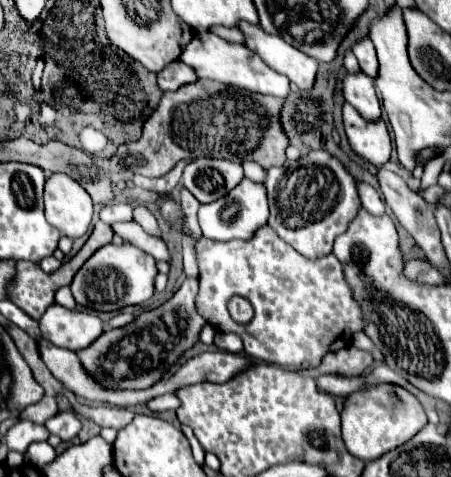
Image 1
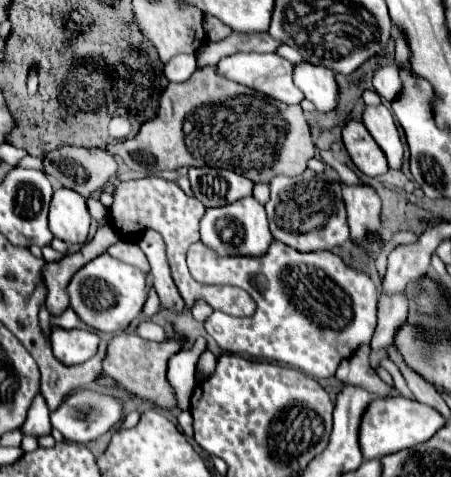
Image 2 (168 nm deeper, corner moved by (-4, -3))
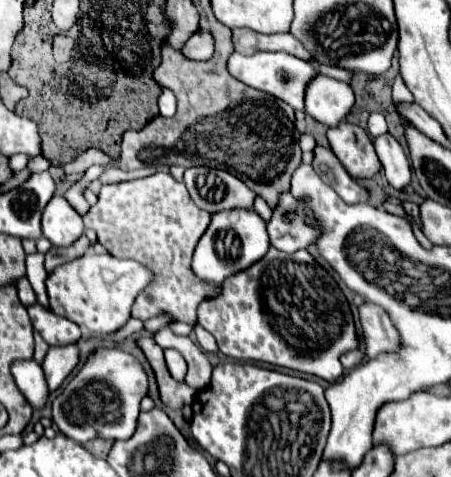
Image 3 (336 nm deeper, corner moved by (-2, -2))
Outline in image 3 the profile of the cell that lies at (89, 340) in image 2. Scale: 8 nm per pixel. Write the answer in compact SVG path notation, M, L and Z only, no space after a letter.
M76 345L66 347L50 347L46 353L46 359L42 363L46 381L50 391L58 389L60 383L68 377L68 373L80 363L80 349Z

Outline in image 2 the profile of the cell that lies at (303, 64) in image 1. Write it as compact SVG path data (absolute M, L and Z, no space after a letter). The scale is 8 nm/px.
M298 64L294 68L294 84L316 106L318 112L332 112L340 102L336 74L314 64Z

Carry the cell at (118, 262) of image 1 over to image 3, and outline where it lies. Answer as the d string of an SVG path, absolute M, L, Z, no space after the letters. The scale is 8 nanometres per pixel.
M86 251L86 255L56 267L46 279L46 289L50 297L50 309L66 319L72 319L82 329L106 337L122 329L130 319L130 309L138 293L150 283L150 273L142 265L130 259L116 259L112 255L96 255Z

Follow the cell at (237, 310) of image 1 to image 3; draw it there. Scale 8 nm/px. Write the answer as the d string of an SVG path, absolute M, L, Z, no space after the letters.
M170 173L102 185L98 203L84 215L84 225L96 231L98 243L102 243L110 255L118 259L134 259L148 271L154 271L154 283L138 295L132 307L132 317L146 321L156 317L160 311L166 311L176 321L184 321L192 327L196 325L198 303L212 299L218 291L222 291L222 285L210 287L210 283L202 283L190 267L194 247L208 223L210 213L196 207L184 183L178 183Z

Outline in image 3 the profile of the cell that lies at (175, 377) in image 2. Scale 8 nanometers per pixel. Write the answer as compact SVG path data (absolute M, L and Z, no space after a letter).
M164 349L164 357L166 357L166 365L168 365L170 375L180 379L180 383L182 383L184 377L186 377L186 361L184 361L184 357L176 349Z

